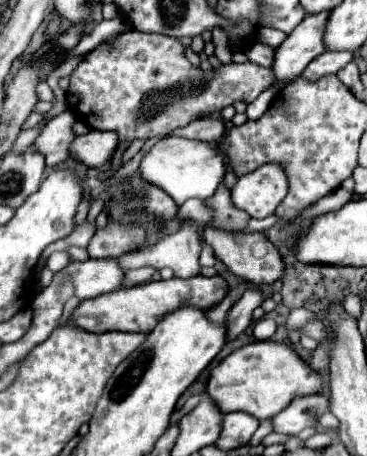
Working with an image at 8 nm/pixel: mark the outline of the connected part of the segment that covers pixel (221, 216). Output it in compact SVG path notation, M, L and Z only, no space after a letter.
M220 184L220 188L216 190L214 196L210 196L206 200L206 204L214 210L214 224L222 230L244 230L246 222L248 222L248 214L238 210L234 204L232 204L232 198L230 198L230 188L226 188L224 184Z

